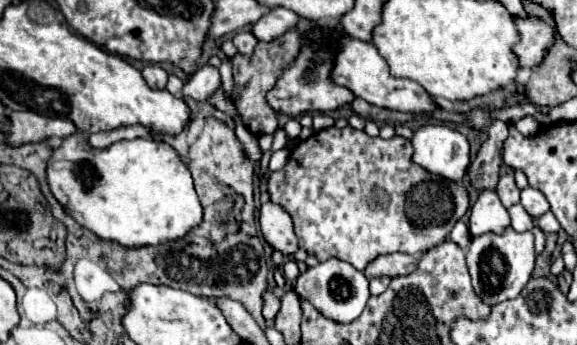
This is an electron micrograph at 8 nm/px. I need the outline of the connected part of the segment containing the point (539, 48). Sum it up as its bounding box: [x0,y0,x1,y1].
[514,17,554,67]

